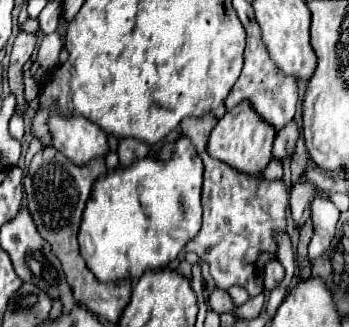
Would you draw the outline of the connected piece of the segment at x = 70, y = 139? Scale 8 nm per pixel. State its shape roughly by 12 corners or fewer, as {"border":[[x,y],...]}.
{"border":[[50,117],[56,147],[74,165],[110,151],[84,117]]}

